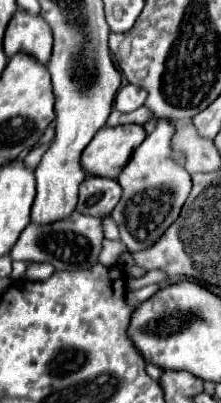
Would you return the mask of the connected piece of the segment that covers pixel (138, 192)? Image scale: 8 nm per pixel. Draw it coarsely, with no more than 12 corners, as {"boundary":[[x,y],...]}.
{"boundary":[[157,120],[117,178],[111,212],[129,252],[177,220],[191,176]]}

